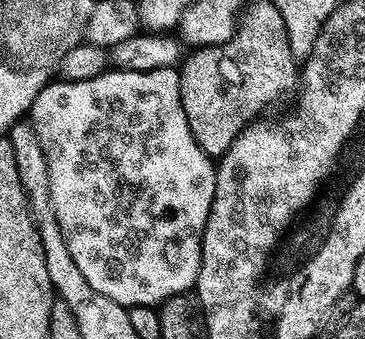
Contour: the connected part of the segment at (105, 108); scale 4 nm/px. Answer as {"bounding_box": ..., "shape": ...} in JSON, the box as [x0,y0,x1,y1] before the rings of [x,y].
{"bounding_box":[29,66,216,308],"shape":[[[173,66],[157,68],[153,72],[129,72],[111,68],[98,74],[93,80],[52,81],[33,100],[29,121],[35,128],[37,140],[41,144],[41,152],[45,154],[47,161],[49,192],[53,200],[53,212],[57,216],[57,224],[61,224],[61,236],[65,236],[65,244],[69,248],[69,256],[73,256],[73,264],[77,264],[77,268],[81,268],[81,276],[89,280],[89,288],[101,292],[101,296],[113,300],[118,306],[124,308],[158,307],[166,298],[171,298],[174,294],[187,294],[194,287],[195,278],[199,275],[199,265],[203,255],[203,229],[207,226],[215,195],[216,163],[196,144],[193,132],[189,128],[189,120],[185,120],[185,108],[181,108],[179,70]]]}

